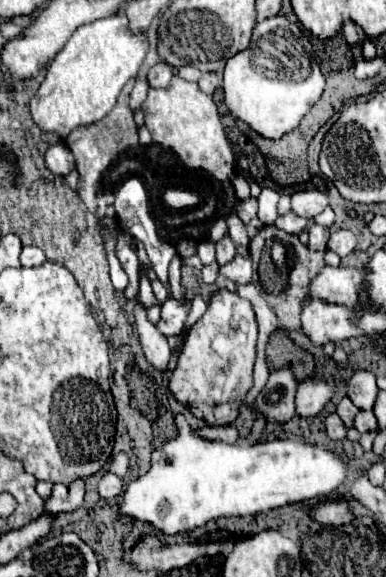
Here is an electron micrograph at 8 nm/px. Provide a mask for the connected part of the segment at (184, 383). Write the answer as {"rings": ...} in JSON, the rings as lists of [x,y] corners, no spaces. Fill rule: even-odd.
{"rings":[[[216,290],[210,296],[208,310],[190,328],[178,366],[170,380],[176,400],[184,402],[192,414],[204,418],[210,426],[234,422],[238,408],[252,388],[252,368],[256,358],[258,326],[248,300],[230,290]]]}

